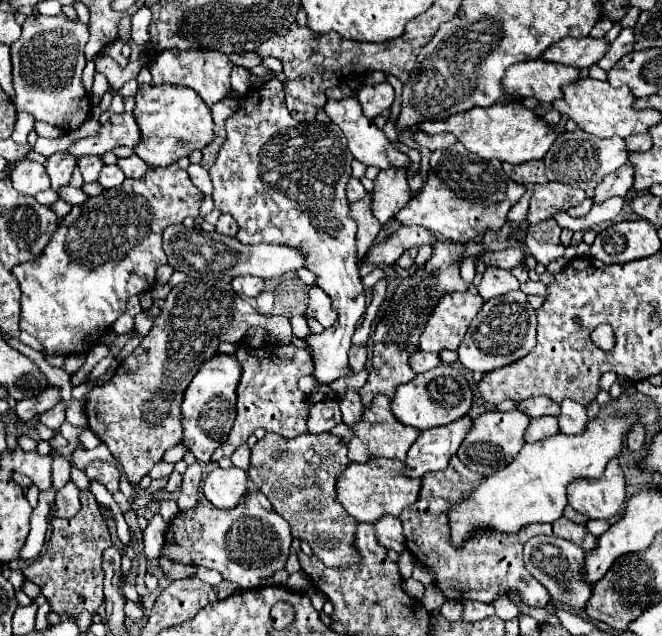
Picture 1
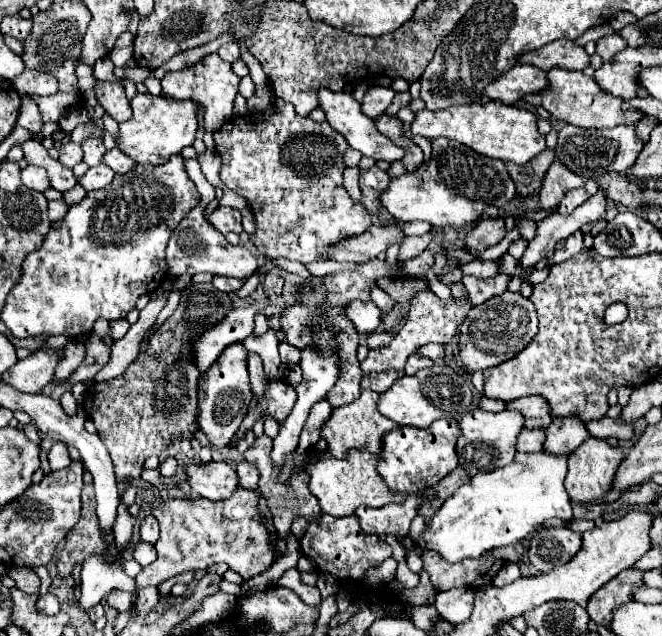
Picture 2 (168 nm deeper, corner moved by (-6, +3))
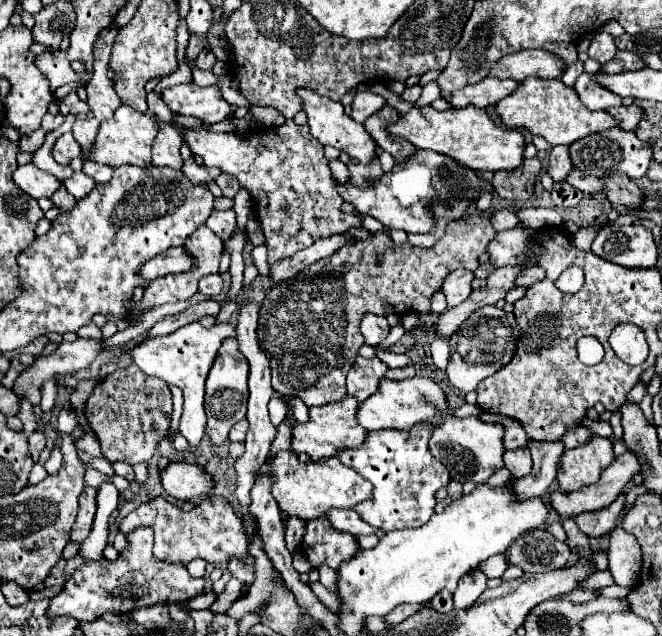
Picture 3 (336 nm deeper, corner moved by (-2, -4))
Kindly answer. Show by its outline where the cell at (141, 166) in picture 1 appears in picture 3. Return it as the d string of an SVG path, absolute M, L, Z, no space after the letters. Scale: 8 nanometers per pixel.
M83 161L83 169L85 175L89 175L91 179L95 179L95 183L107 183L107 179L111 179L113 169L111 167L103 167L99 163L91 163L91 161Z

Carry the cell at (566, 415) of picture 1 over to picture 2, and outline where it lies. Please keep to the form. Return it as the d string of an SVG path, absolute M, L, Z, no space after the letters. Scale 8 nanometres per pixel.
M565 416L551 422L547 428L547 440L545 450L563 454L579 448L591 434L587 432L587 424L579 416Z

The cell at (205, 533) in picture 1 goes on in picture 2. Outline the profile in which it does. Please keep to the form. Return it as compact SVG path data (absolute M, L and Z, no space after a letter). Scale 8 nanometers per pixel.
M239 488L235 496L221 502L211 502L207 498L175 498L175 500L161 500L153 508L155 518L159 520L161 538L157 540L157 560L143 568L137 574L137 590L123 592L113 590L109 594L109 604L115 610L129 612L141 588L155 586L165 582L171 576L183 572L197 572L205 570L211 564L223 562L243 580L251 580L257 574L263 574L275 562L275 550L271 546L271 530L261 518L259 510L259 494L255 490Z

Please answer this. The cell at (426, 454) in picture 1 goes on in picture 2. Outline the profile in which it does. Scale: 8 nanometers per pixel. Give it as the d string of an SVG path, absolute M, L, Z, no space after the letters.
M437 420L431 428L411 428L401 426L395 432L385 436L385 448L379 460L379 472L387 482L391 492L407 492L415 494L427 486L437 484L443 476L447 476L457 464L455 444L459 438L459 422L457 420Z

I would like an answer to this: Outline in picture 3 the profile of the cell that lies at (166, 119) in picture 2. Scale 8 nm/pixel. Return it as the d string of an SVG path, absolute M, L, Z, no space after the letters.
M121 105L115 115L109 121L103 121L99 127L99 135L95 137L95 143L91 151L81 151L83 159L109 165L109 167L121 167L121 165L137 165L137 167L149 167L151 165L151 143L157 135L159 127L157 121L151 115L143 115L135 111L133 107Z

